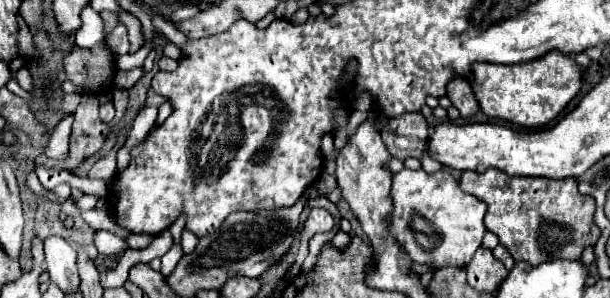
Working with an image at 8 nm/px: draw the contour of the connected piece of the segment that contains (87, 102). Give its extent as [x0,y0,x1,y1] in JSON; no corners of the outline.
[48,95,110,171]

